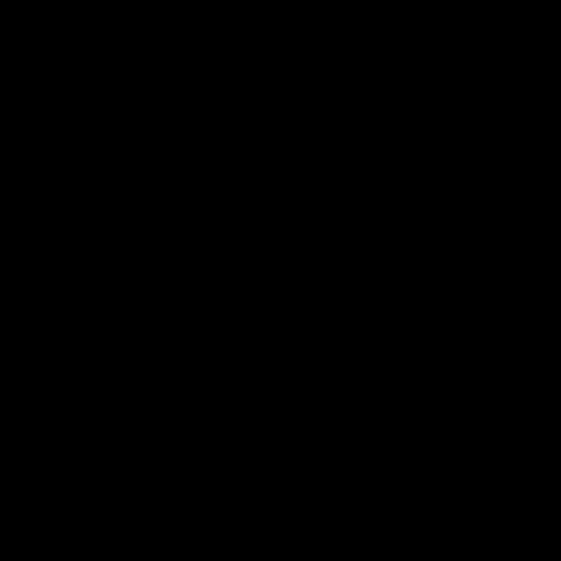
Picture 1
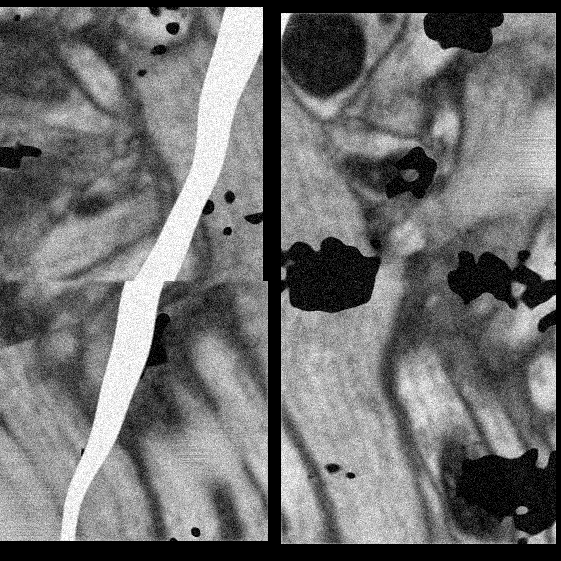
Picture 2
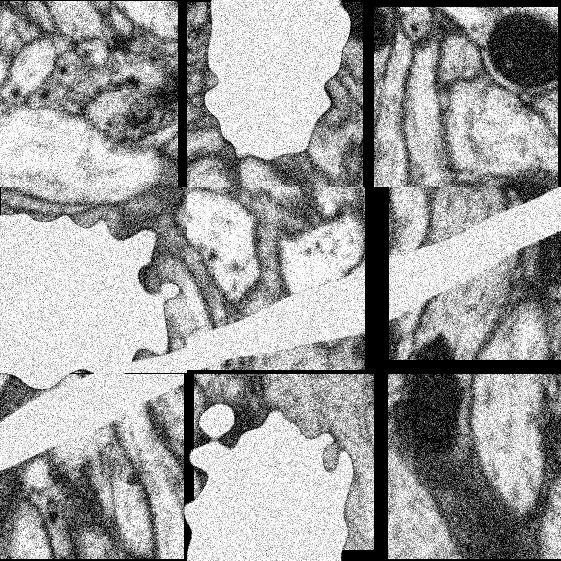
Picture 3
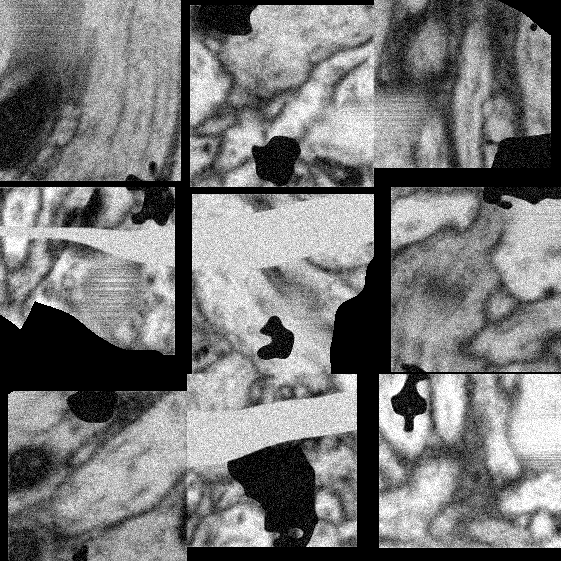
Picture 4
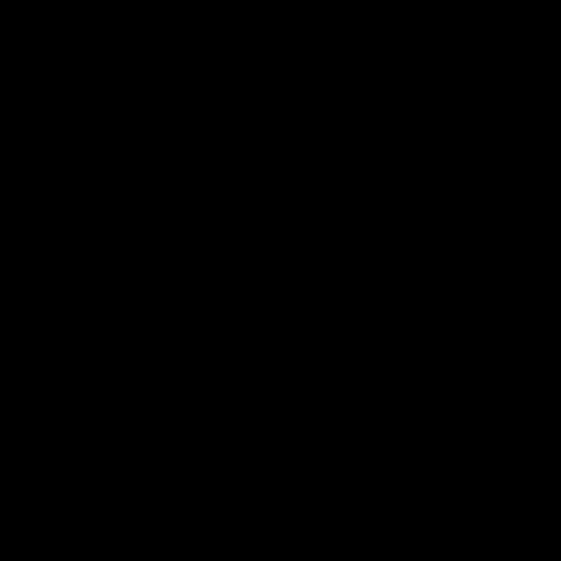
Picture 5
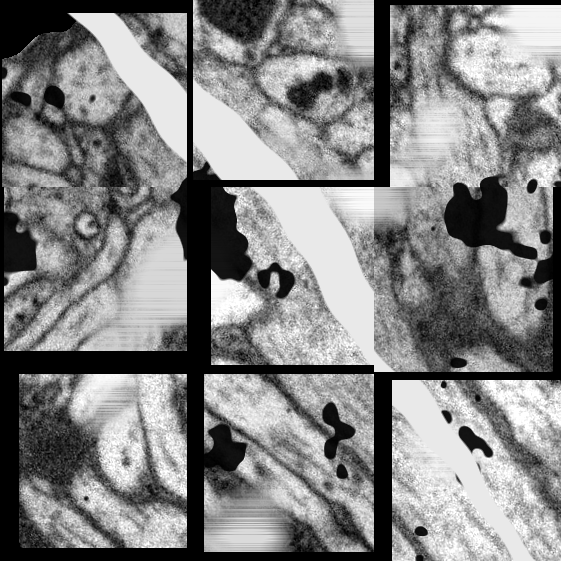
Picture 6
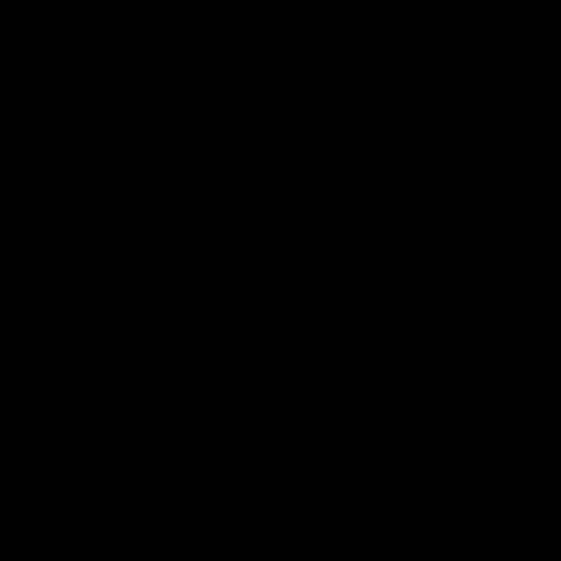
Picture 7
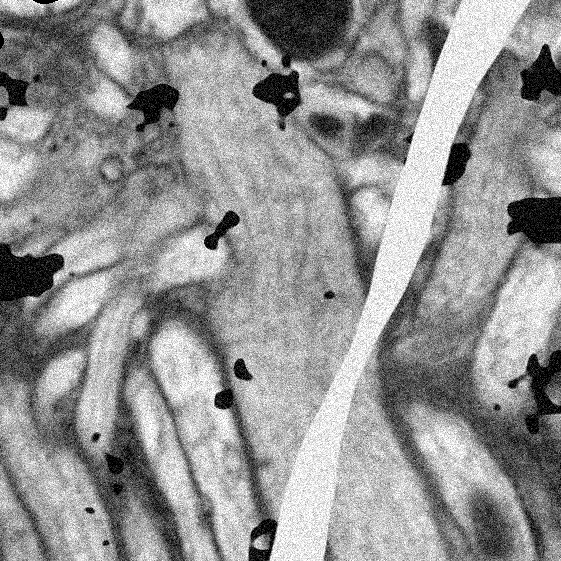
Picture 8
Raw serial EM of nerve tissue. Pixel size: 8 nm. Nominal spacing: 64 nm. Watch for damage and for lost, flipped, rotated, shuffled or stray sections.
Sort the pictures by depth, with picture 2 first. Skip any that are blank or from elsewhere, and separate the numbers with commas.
2, 8, 6, 4, 3

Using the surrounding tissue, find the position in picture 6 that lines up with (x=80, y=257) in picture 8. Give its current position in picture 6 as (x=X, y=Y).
(x=89, y=317)

